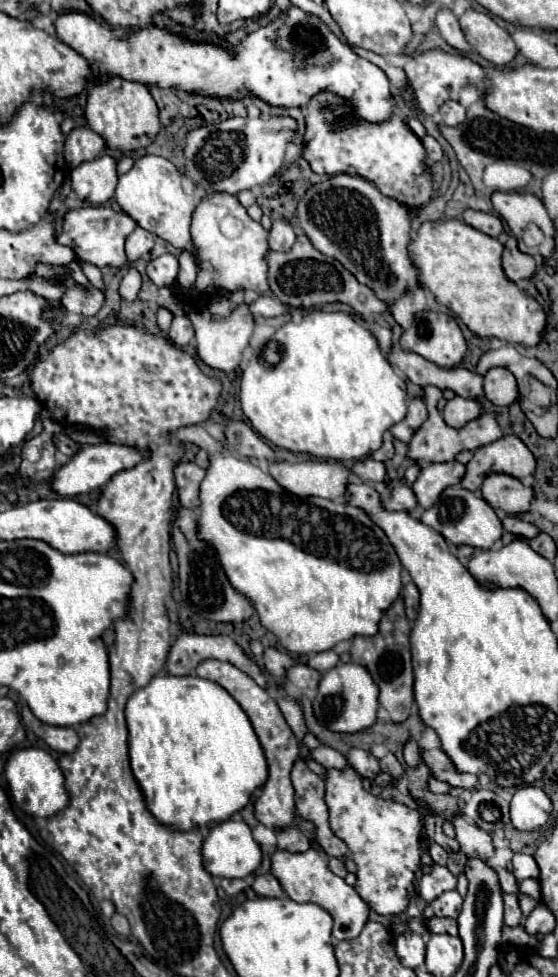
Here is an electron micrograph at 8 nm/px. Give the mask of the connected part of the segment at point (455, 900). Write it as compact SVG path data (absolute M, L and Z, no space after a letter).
M456 890L443 892L433 900L433 904L427 904L423 908L423 918L425 916L441 916L441 918L457 918L461 912L463 898Z

